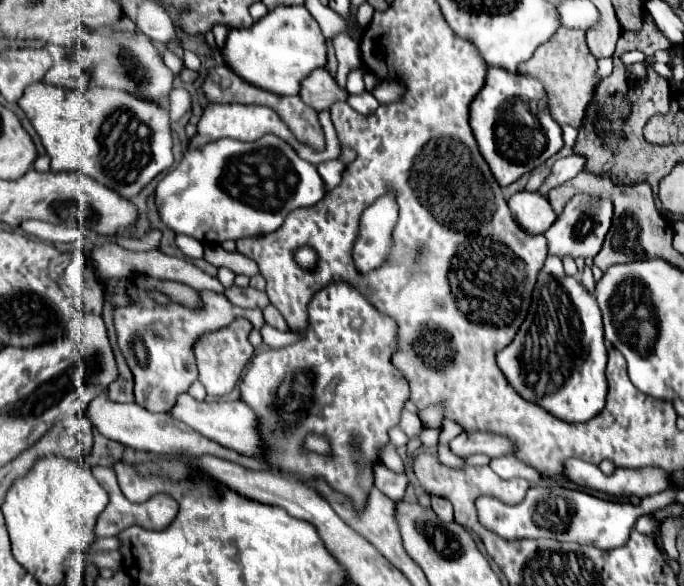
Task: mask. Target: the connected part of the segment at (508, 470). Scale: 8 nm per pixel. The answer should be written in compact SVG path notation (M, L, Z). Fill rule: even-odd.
M513 456L495 458L495 460L491 460L489 466L491 466L493 472L495 472L499 478L503 478L503 480L525 478L531 486L537 486L537 484L541 482L541 474L539 474L535 468L531 468L531 466L527 466L527 464L519 462L519 460L515 460Z

